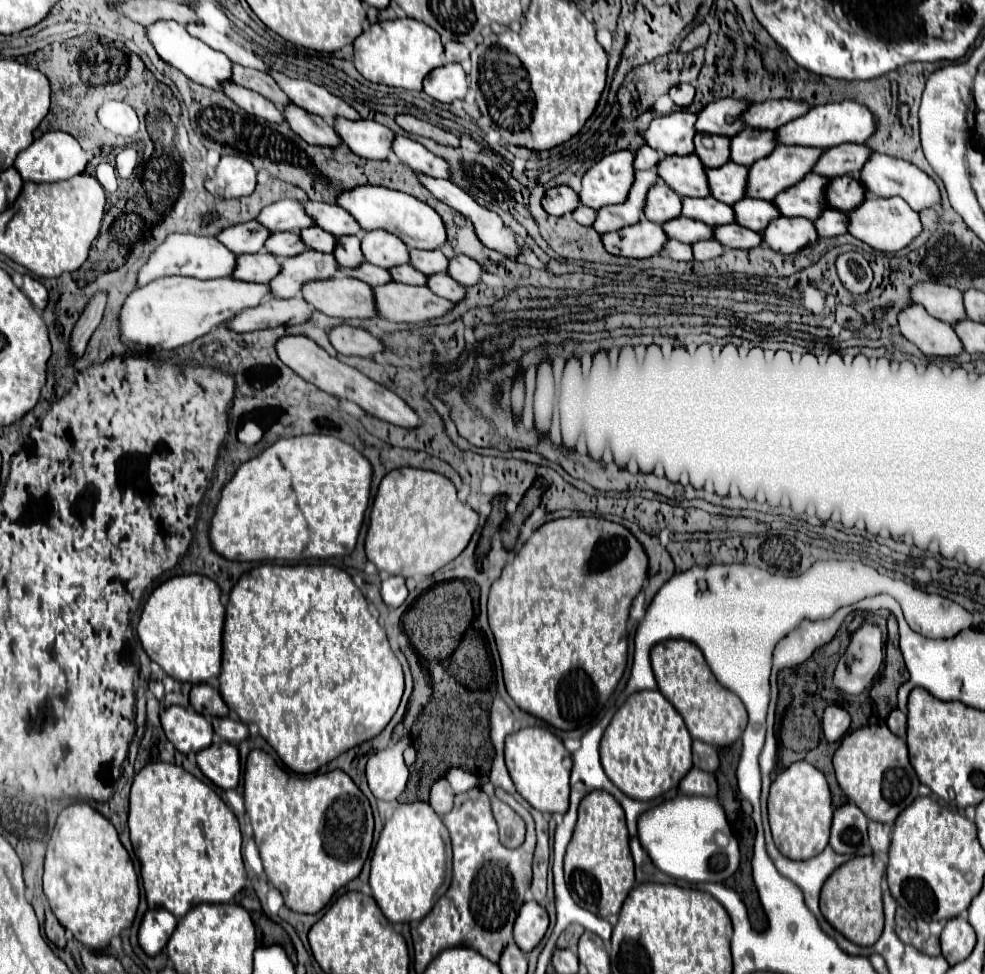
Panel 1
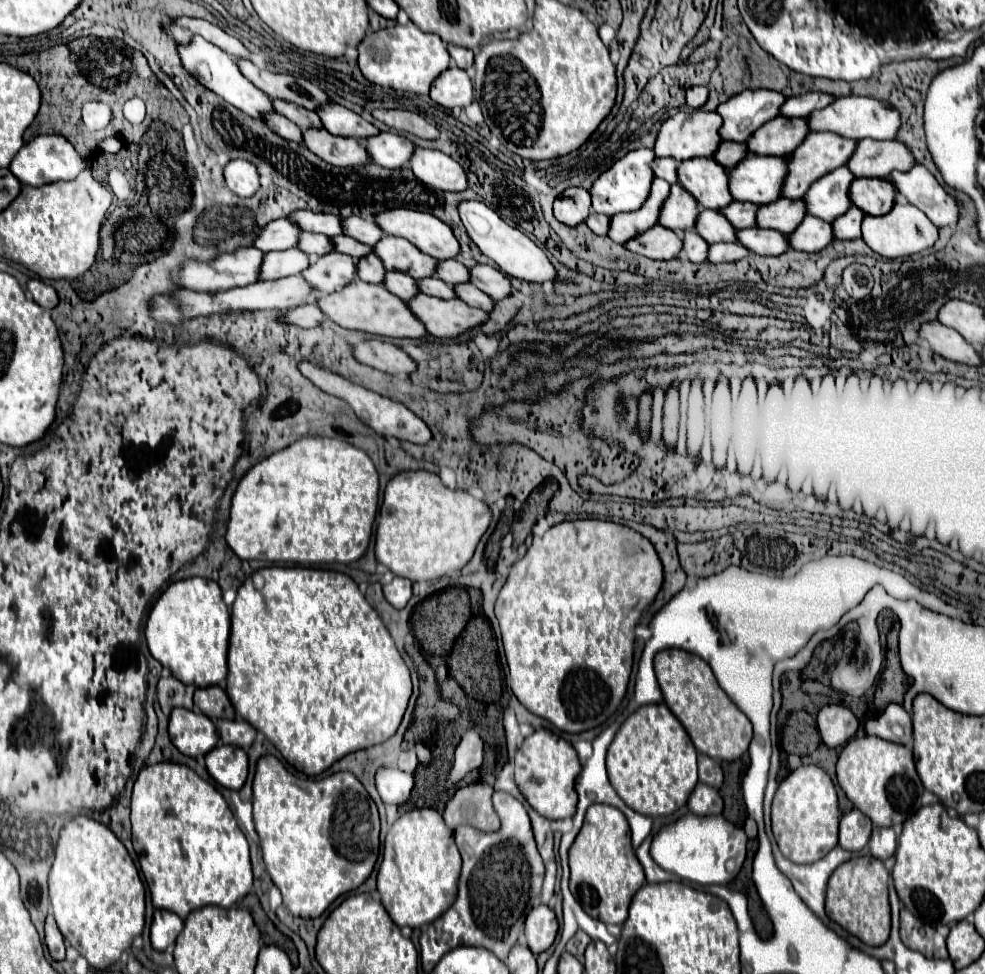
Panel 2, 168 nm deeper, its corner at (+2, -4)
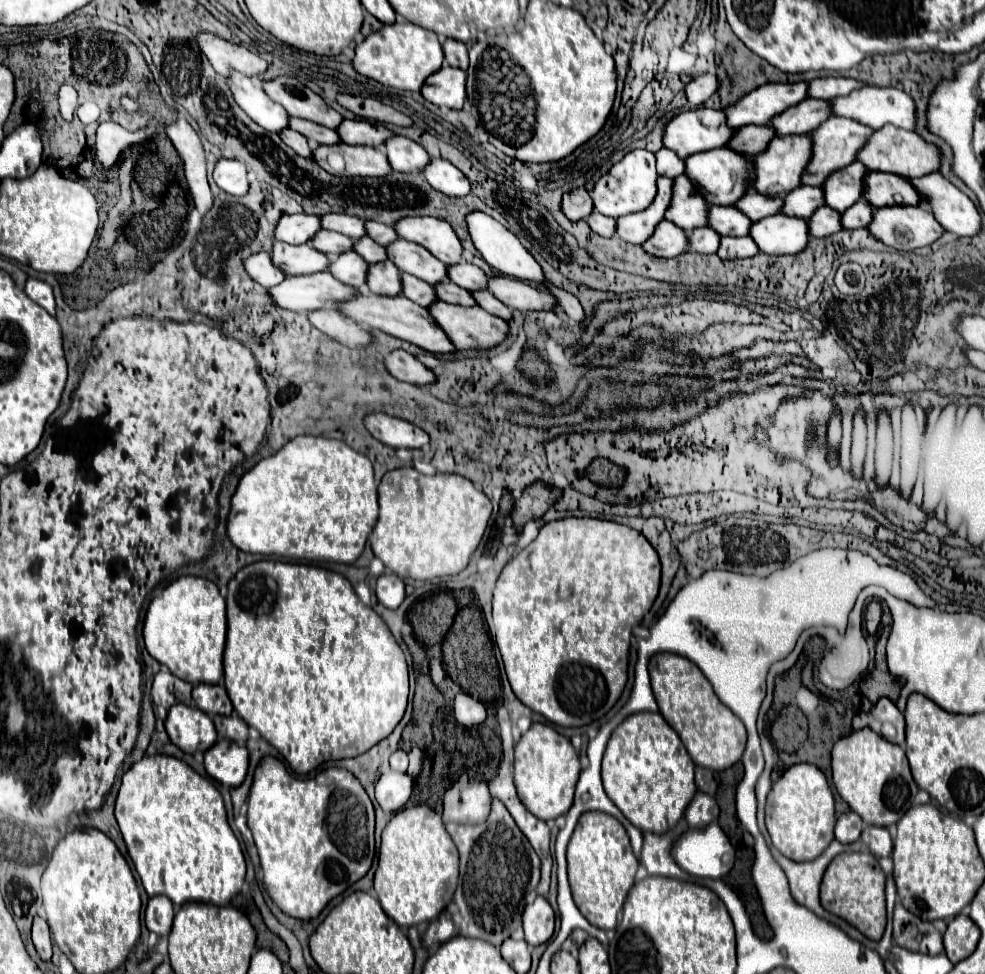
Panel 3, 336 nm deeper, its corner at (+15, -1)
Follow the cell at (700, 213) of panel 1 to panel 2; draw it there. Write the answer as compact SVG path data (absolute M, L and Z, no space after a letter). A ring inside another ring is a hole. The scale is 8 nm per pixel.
M732 201L726 207L718 209L736 229L746 229L746 227L754 227L754 213L756 213L758 205L754 203L738 203Z

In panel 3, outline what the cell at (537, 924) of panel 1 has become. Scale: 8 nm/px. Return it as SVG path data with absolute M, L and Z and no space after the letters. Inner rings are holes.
M537 896L531 904L527 904L523 914L523 930L525 940L531 946L545 944L555 930L555 912L545 896Z

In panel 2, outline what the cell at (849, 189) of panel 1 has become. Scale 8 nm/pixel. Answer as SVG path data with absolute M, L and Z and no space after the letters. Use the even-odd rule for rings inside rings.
M854 179L850 185L850 201L868 215L882 215L894 205L894 187L886 179Z

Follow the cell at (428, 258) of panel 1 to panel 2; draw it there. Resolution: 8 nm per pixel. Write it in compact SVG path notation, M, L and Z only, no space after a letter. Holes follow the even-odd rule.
M444 259L444 261L438 261L434 275L450 285L464 283L464 281L468 281L468 267L464 267L462 263L458 263L454 259Z

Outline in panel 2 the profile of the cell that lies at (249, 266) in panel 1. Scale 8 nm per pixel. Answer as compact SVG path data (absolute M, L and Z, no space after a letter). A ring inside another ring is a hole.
M296 247L286 251L272 251L272 253L266 253L262 259L260 281L298 275L306 267L308 267L308 255L304 255L302 251L296 251Z

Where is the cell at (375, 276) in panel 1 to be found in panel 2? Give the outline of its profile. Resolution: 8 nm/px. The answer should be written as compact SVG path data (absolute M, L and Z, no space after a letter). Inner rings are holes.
M386 271L382 287L388 289L392 295L398 295L404 301L414 297L414 293L418 293L418 289L414 287L414 279L402 271Z

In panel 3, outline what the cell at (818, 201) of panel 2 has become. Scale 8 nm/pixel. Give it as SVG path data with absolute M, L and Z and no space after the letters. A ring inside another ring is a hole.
M853 162L841 172L833 172L833 176L829 176L829 180L823 184L827 206L845 212L859 202L863 198L863 180L867 174L869 168L861 162Z

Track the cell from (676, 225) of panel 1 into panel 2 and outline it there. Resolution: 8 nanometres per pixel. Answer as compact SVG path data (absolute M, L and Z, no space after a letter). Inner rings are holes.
M700 207L694 231L702 235L706 243L720 243L720 241L734 241L734 227L726 221L724 215L718 215L718 211L706 211Z

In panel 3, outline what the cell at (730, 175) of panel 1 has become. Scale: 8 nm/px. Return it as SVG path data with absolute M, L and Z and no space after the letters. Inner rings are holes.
M791 134L791 136L773 138L769 148L761 156L755 158L757 184L753 184L753 190L761 192L761 194L785 198L791 190L801 186L801 174L805 172L811 156L813 156L813 138L811 138L811 134Z

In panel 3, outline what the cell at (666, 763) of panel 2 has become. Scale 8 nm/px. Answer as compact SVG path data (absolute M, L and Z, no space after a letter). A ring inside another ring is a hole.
M659 712L629 716L611 736L603 756L603 786L613 804L641 832L665 834L675 828L697 792L695 764L677 732Z

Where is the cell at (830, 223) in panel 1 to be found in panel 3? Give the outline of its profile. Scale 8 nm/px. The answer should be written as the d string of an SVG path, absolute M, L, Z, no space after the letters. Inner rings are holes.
M859 200L849 210L843 212L843 228L863 228L873 220L875 208L867 200Z

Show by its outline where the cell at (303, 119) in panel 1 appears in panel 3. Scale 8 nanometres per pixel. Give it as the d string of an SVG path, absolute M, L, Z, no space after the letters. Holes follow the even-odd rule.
M319 146L315 150L315 162L329 174L359 176L359 178L383 178L391 172L391 164L381 148L371 146ZM331 154L341 154L345 166L335 168L329 164Z

